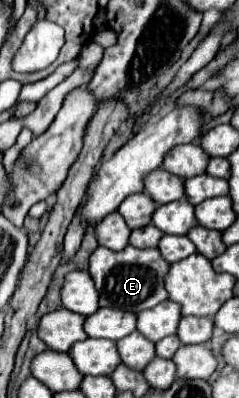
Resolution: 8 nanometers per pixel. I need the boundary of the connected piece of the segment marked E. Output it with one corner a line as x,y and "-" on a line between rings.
127,245
117,253
107,247
97,247
89,257
89,273
99,291
99,305
131,313
151,309
167,299
165,277
169,267
171,265
163,259
159,249
137,249
133,245

